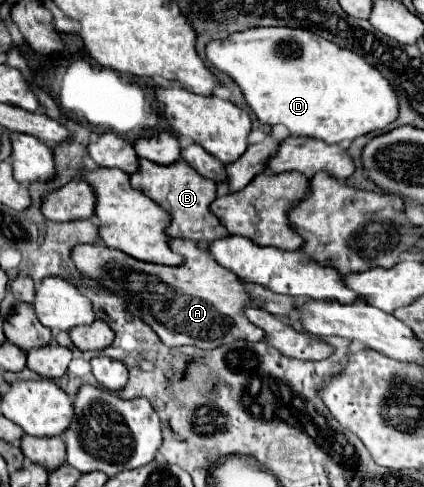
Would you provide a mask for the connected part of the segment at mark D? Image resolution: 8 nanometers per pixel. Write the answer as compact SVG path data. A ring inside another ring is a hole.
M252 27L232 33L226 39L210 41L206 45L206 59L240 87L244 101L256 113L260 123L282 123L288 127L290 135L312 137L326 143L352 141L360 135L384 129L398 113L396 93L380 71L372 69L360 55L326 41L308 29Z

